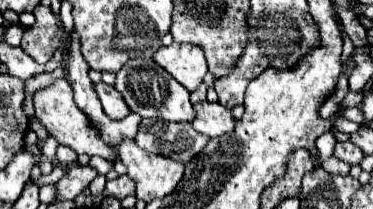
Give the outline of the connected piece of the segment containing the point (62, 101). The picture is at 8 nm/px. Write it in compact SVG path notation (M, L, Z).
M65 78L57 80L57 82L55 82L53 86L49 86L49 88L39 90L39 92L35 94L33 102L35 102L35 116L37 116L37 118L41 120L41 124L47 128L47 132L53 134L53 136L59 140L59 144L69 146L69 148L75 150L77 154L87 154L89 158L91 158L91 156L101 156L101 158L109 160L111 164L115 162L117 150L111 148L111 146L107 146L107 144L101 140L99 132L91 126L91 120L87 118L87 114L83 114L83 112L77 108L77 104L75 104L73 98L71 98L71 86L69 86L69 82L67 82Z

